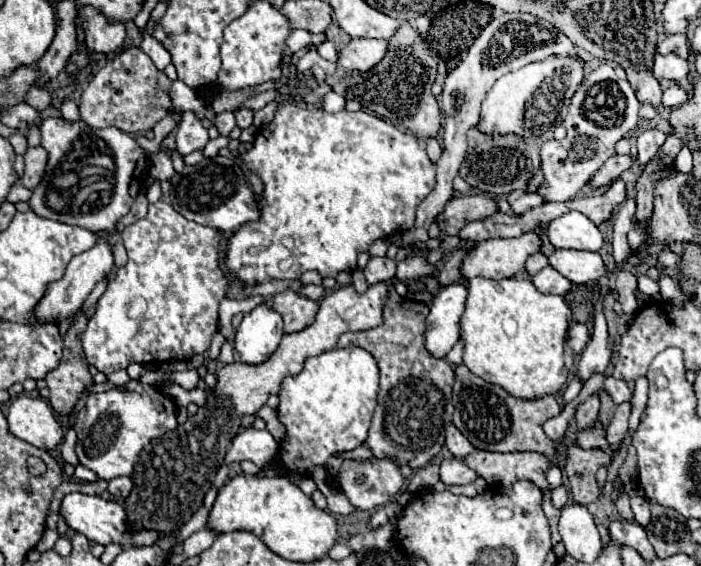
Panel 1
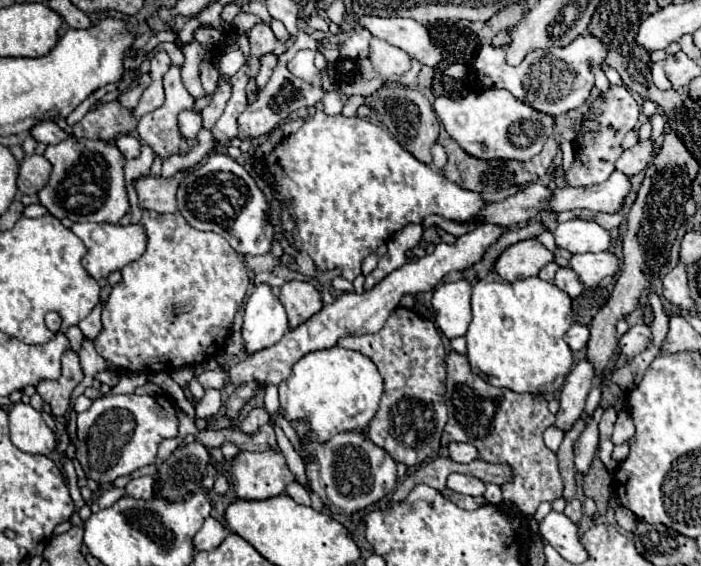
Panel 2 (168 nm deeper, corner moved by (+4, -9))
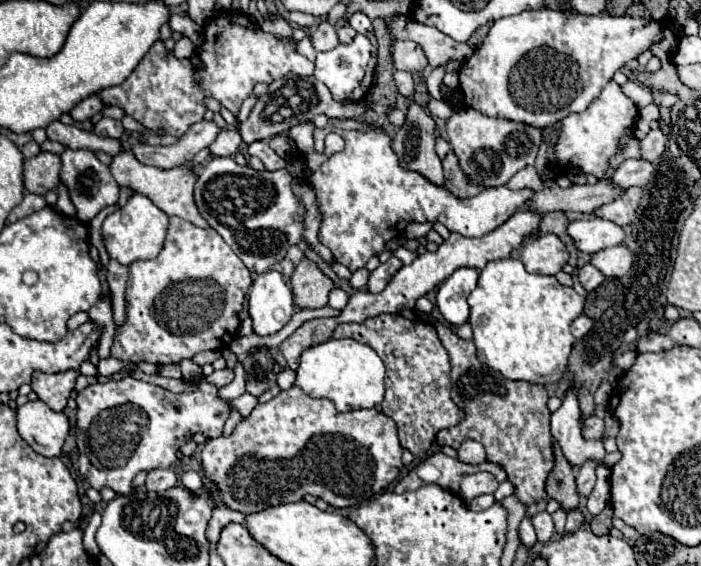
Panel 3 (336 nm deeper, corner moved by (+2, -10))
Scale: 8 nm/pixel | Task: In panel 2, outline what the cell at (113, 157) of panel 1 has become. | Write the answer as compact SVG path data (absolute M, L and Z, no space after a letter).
M67 137L61 143L47 145L45 159L53 165L47 185L37 193L39 205L57 219L71 219L73 223L119 223L129 211L127 183L125 183L125 157L113 139L77 139Z

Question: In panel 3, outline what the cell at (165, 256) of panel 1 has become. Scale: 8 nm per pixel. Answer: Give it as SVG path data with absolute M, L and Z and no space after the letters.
M173 216L169 220L169 230L167 230L167 238L165 238L165 246L159 252L157 258L153 260L137 260L129 266L129 288L127 288L127 324L117 328L115 334L115 342L111 348L111 356L125 360L125 362L151 362L151 364L169 364L169 362L181 362L183 358L193 358L197 352L205 352L205 350L217 350L223 344L229 346L229 342L235 338L235 330L239 328L239 312L243 310L245 304L245 296L251 288L251 274L247 270L247 266L241 262L241 258L231 250L231 246L213 230L205 230L205 228L197 228L187 220L181 220L177 216Z

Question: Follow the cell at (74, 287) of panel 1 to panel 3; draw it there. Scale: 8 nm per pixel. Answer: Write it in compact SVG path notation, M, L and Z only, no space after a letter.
M143 194L131 196L123 208L109 214L103 222L103 238L109 258L125 266L129 266L135 260L155 258L163 248L167 226L169 226L169 216L161 208L157 208L147 196Z

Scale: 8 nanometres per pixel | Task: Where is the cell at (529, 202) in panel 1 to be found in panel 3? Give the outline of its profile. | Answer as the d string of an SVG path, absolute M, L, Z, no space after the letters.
M625 160L615 172L613 172L613 182L617 182L617 186L645 186L649 184L651 176L655 172L655 164L649 160Z

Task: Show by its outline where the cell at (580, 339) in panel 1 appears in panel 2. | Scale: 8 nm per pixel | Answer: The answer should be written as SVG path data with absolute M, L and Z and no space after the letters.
M575 323L575 325L567 331L565 341L567 341L567 345L569 345L573 351L581 351L581 349L585 349L585 345L587 345L587 341L589 341L589 329L587 329L585 325Z

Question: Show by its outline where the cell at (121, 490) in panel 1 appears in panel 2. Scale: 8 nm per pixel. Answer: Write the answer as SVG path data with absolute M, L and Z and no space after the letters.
M155 477L131 479L125 485L125 495L133 497L133 499L149 499L151 497L151 481L155 481Z

